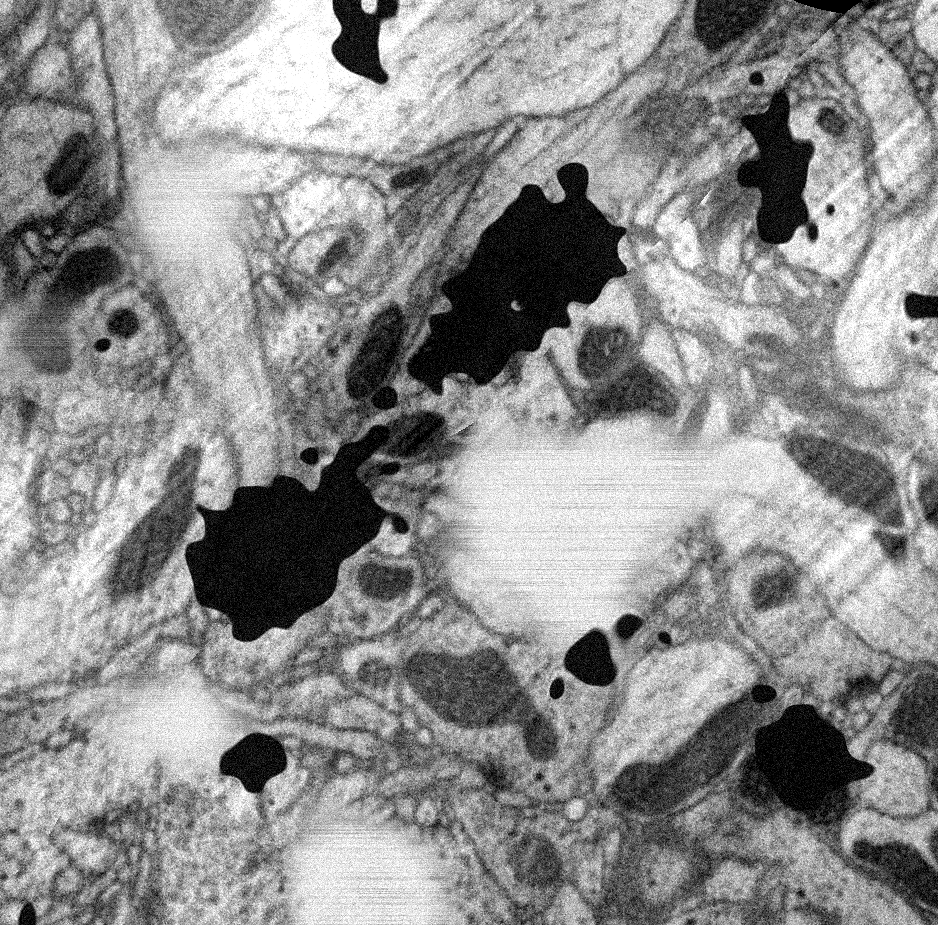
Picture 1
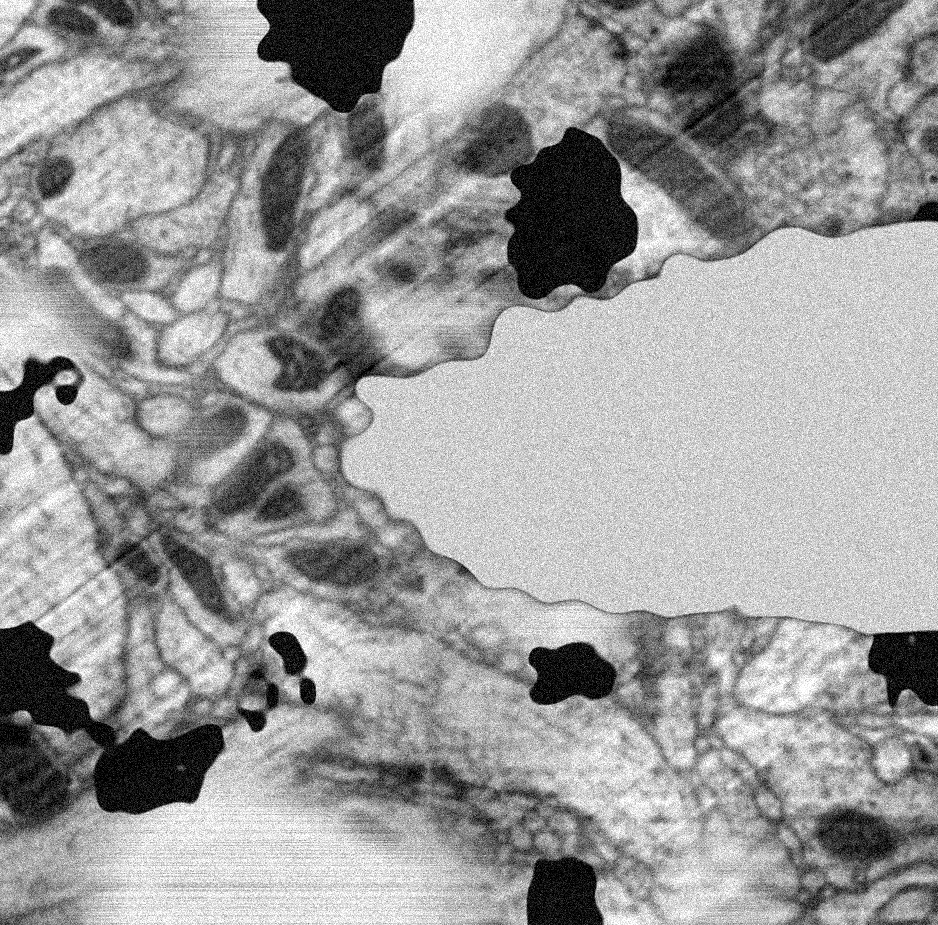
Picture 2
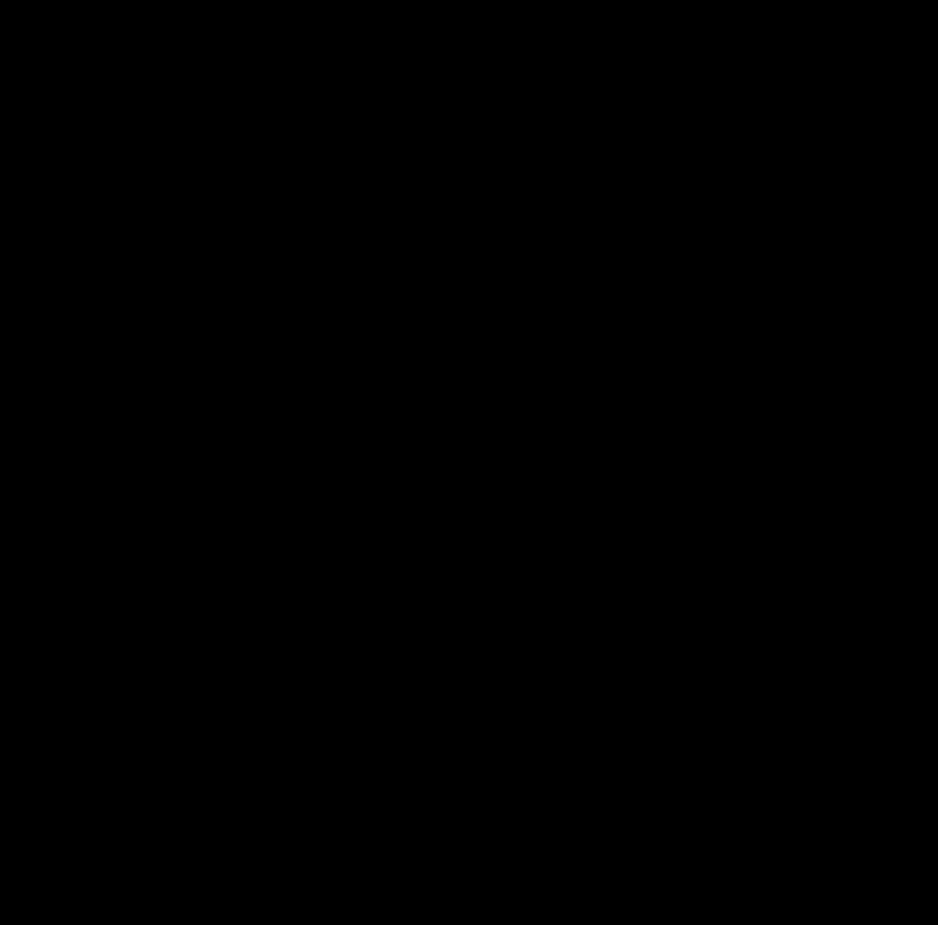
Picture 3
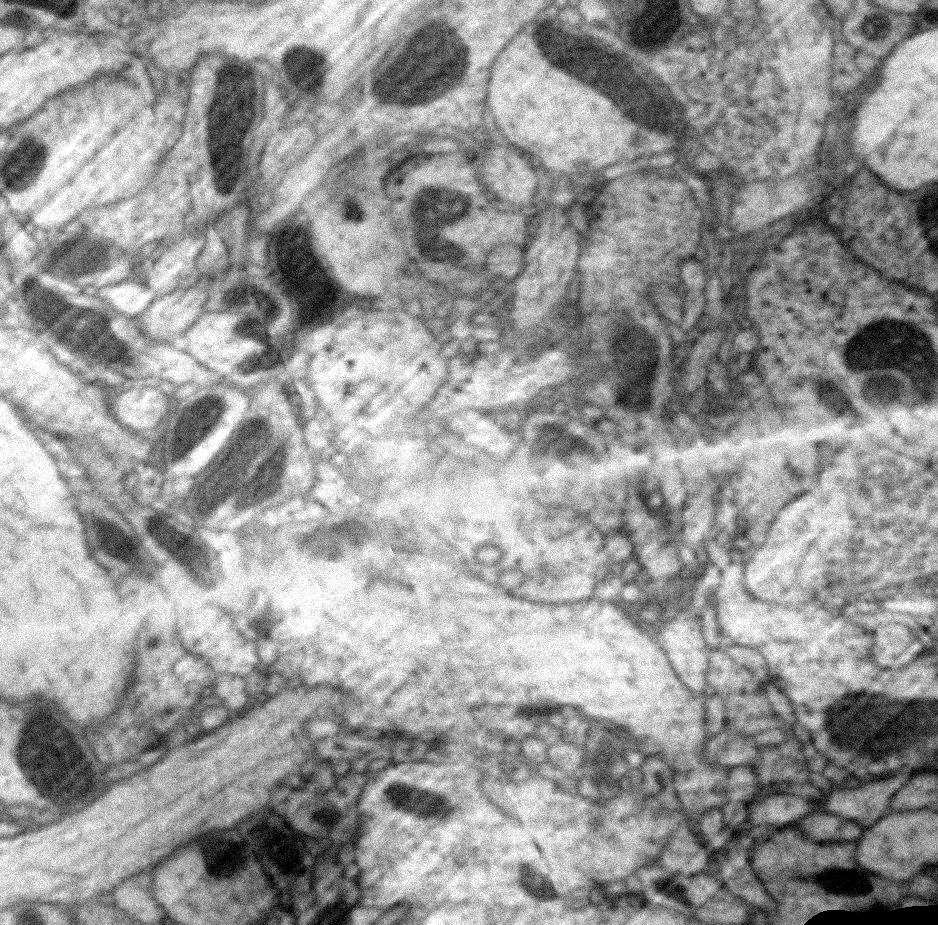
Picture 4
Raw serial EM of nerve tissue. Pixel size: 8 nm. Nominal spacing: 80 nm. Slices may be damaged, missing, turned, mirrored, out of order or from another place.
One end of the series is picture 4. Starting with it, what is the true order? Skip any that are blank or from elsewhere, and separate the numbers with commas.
4, 2, 1

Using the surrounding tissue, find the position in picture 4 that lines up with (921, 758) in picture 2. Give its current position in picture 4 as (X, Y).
(929, 640)

